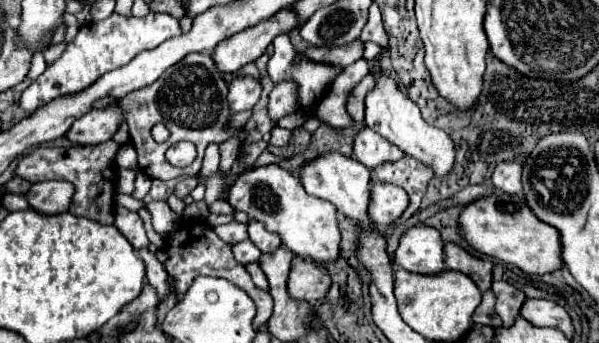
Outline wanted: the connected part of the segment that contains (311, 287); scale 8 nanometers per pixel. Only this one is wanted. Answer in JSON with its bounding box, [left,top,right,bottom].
[288,262,332,302]

